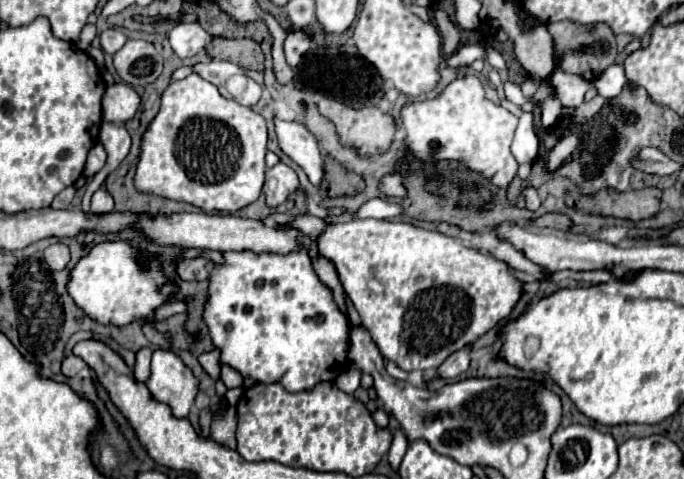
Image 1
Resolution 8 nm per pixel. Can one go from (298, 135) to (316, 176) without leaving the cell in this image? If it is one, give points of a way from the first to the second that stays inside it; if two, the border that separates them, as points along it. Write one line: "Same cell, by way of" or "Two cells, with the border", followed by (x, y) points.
Same cell, by way of (303, 156)

